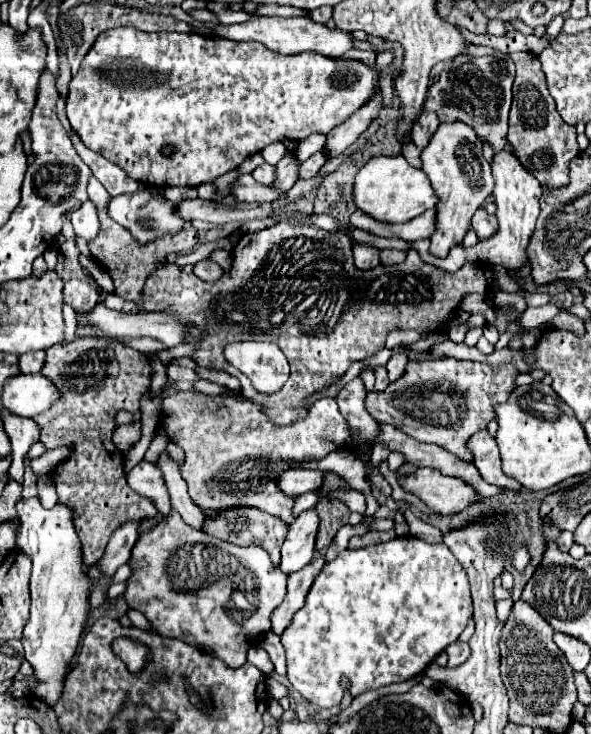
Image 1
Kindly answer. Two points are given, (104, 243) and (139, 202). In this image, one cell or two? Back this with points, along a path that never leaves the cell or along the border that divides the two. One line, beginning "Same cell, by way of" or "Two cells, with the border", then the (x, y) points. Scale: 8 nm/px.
Two cells, with the border (112, 197), (108, 207), (109, 216), (122, 227), (125, 227), (140, 245), (146, 246), (150, 243), (156, 243), (160, 239)

